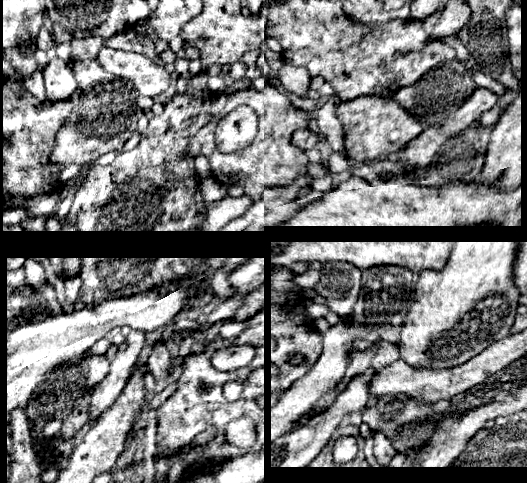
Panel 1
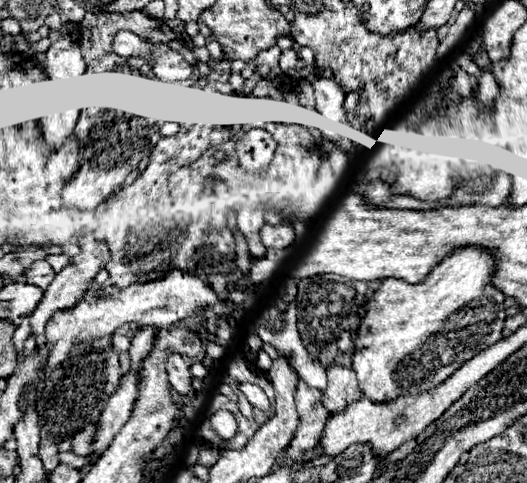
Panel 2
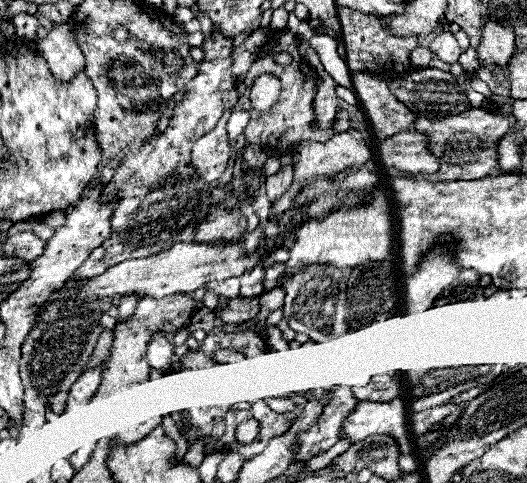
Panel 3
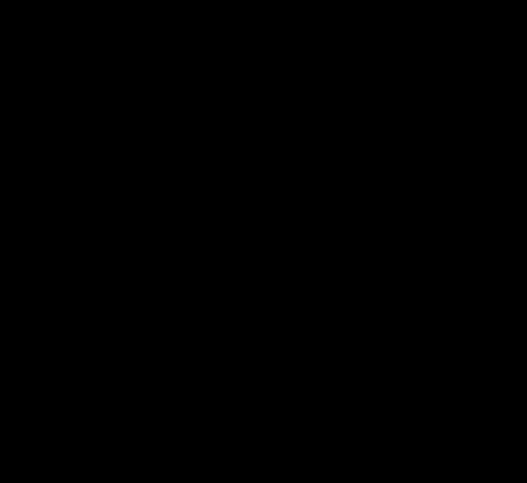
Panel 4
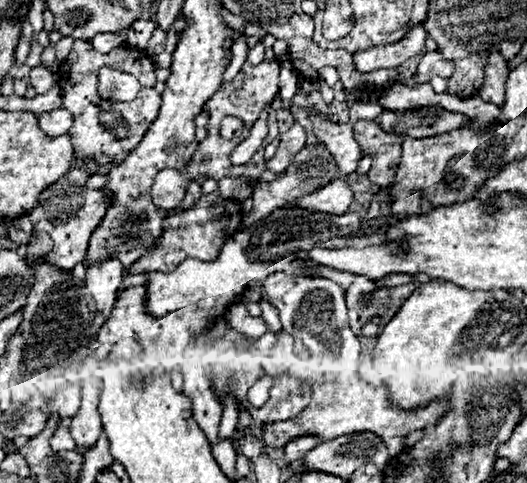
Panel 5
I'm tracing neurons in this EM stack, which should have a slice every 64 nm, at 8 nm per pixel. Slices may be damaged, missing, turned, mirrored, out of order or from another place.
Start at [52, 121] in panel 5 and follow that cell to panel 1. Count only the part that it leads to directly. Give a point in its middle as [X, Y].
[60, 83]

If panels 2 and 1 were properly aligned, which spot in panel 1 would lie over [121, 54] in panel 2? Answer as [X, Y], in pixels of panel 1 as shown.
[108, 72]

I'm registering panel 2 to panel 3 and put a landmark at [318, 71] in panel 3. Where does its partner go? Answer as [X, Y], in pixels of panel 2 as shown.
[320, 144]

